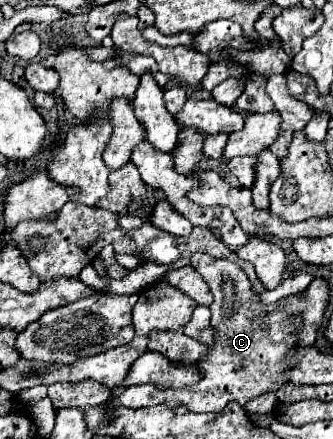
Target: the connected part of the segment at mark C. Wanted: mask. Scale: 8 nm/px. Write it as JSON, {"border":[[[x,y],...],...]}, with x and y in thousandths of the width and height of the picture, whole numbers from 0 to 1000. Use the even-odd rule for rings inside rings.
{"border":[[[589,576],[577,581],[577,608],[613,631],[613,640],[631,649],[631,663],[637,672],[649,677],[631,695],[631,708],[637,708],[637,727],[631,727],[631,740],[643,740],[643,749],[655,749],[655,777],[631,790],[631,800],[595,818],[589,827],[547,827],[547,831],[583,831],[601,850],[607,850],[607,863],[583,877],[583,886],[535,886],[535,891],[517,891],[517,886],[474,886],[462,877],[402,877],[402,882],[384,882],[354,909],[330,909],[318,923],[336,923],[336,927],[456,927],[456,923],[498,923],[498,927],[529,927],[529,923],[559,923],[571,936],[589,936],[589,941],[619,941],[619,936],[667,936],[691,913],[715,913],[727,927],[769,909],[775,900],[787,895],[811,895],[811,891],[835,891],[847,877],[859,877],[859,850],[847,850],[847,813],[859,813],[859,795],[889,795],[895,790],[895,772],[883,768],[883,759],[895,759],[895,740],[883,740],[883,722],[859,722],[853,713],[835,713],[835,699],[829,690],[817,695],[793,695],[781,686],[781,672],[757,663],[757,649],[739,631],[739,622],[697,595],[685,590],[649,590],[649,585],[631,585],[619,576]],[[673,631],[691,631],[703,636],[709,645],[709,681],[721,690],[721,704],[679,731],[667,722],[667,690],[673,690],[673,677],[667,677],[667,636]]]}

